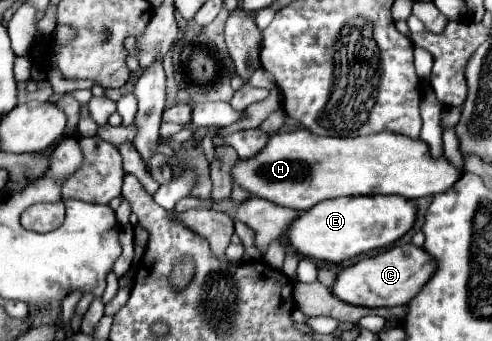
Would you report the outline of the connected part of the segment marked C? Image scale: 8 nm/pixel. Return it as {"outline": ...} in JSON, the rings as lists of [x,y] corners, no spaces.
{"outline":[[[411,243],[401,247],[391,247],[373,257],[363,257],[359,263],[351,267],[345,267],[337,275],[331,293],[341,301],[347,301],[351,305],[363,305],[363,307],[407,305],[411,297],[415,297],[421,291],[421,287],[429,281],[435,269],[437,269],[437,261],[431,255],[427,255],[425,249],[415,247]]]}

